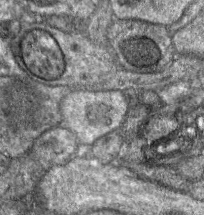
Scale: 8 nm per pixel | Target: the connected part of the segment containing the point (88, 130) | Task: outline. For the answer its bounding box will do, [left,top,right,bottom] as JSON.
[60,89,129,148]

